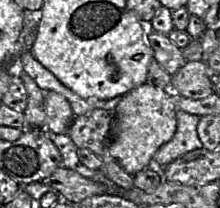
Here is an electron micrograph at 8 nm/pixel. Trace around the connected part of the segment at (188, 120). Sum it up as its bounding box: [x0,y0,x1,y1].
[149,110,203,172]

